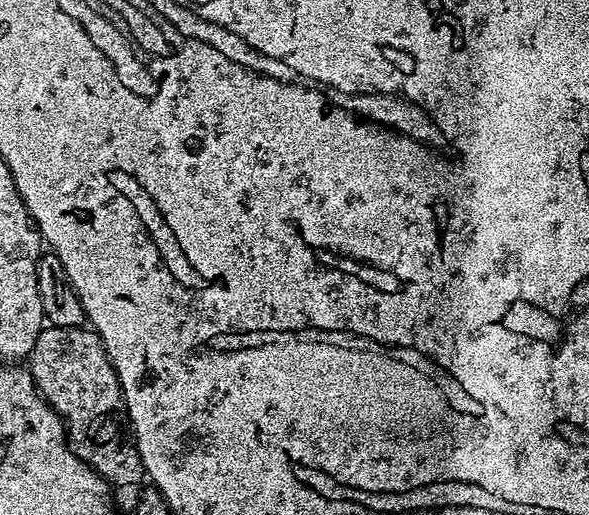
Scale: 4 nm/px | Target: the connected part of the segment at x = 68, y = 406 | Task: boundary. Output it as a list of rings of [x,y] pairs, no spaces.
[[[57,325],[41,329],[32,352],[26,358],[26,368],[31,373],[40,396],[62,418],[68,445],[74,451],[74,455],[78,455],[78,459],[87,463],[112,487],[121,485],[122,488],[128,489],[131,485],[139,486],[141,484],[139,481],[145,480],[142,459],[138,455],[135,441],[130,436],[128,414],[124,412],[124,392],[118,383],[118,375],[106,355],[102,339],[95,329],[91,327],[67,329]]]

